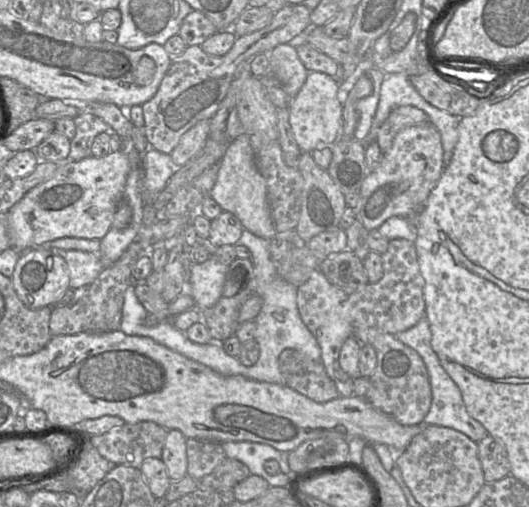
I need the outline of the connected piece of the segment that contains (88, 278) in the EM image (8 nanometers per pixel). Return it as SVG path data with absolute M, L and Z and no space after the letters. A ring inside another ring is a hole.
M52 249L62 257L69 269L70 288L76 289L67 306L73 306L84 297L89 286L97 279L104 269L104 264L99 254L79 250Z

